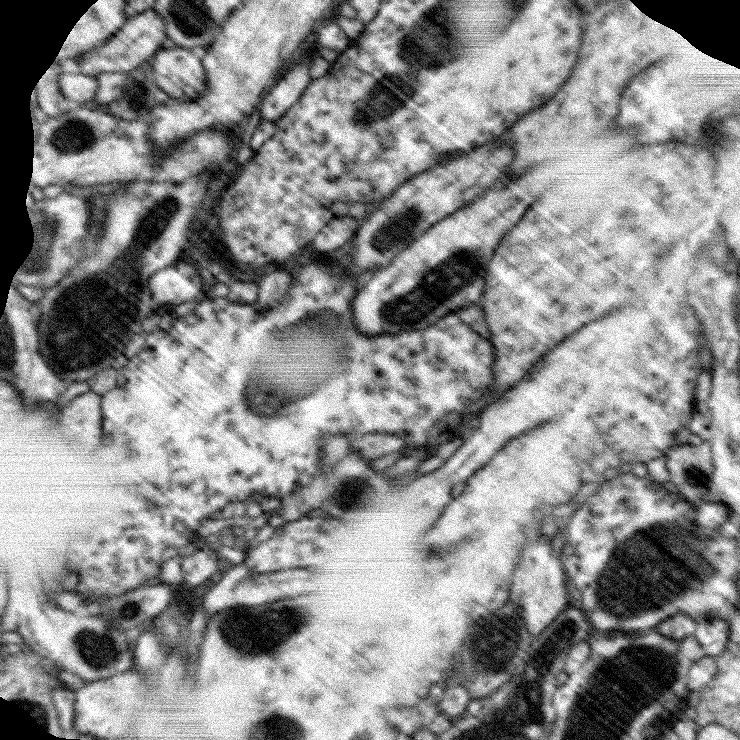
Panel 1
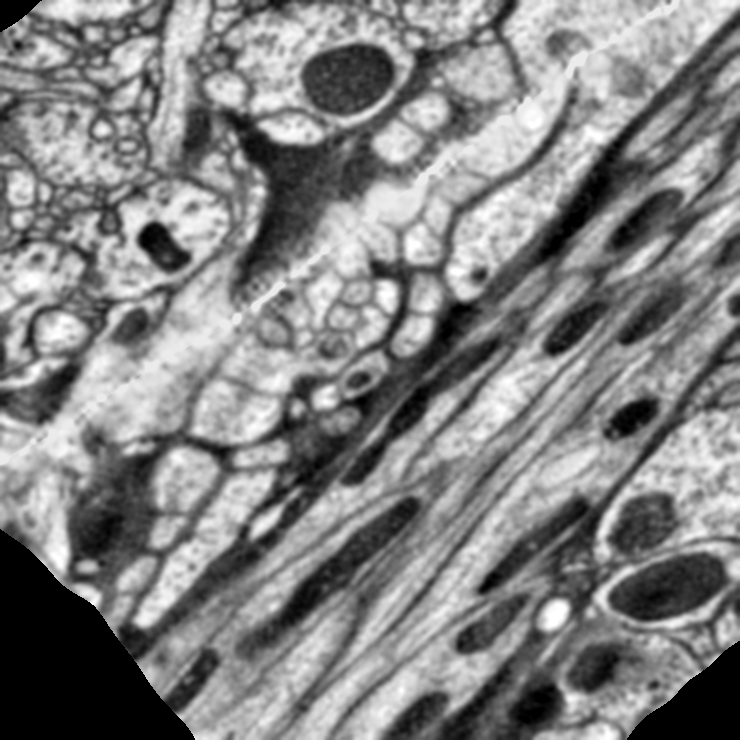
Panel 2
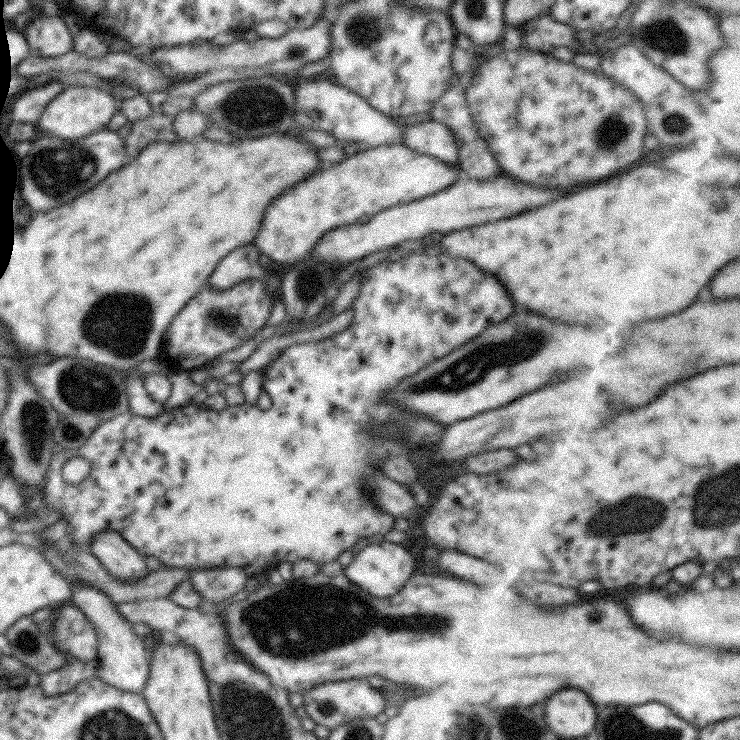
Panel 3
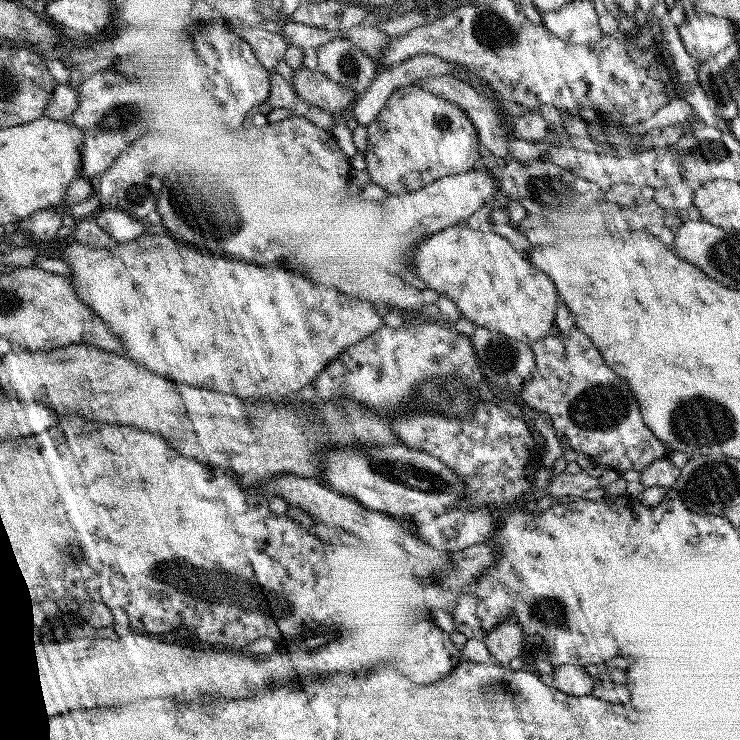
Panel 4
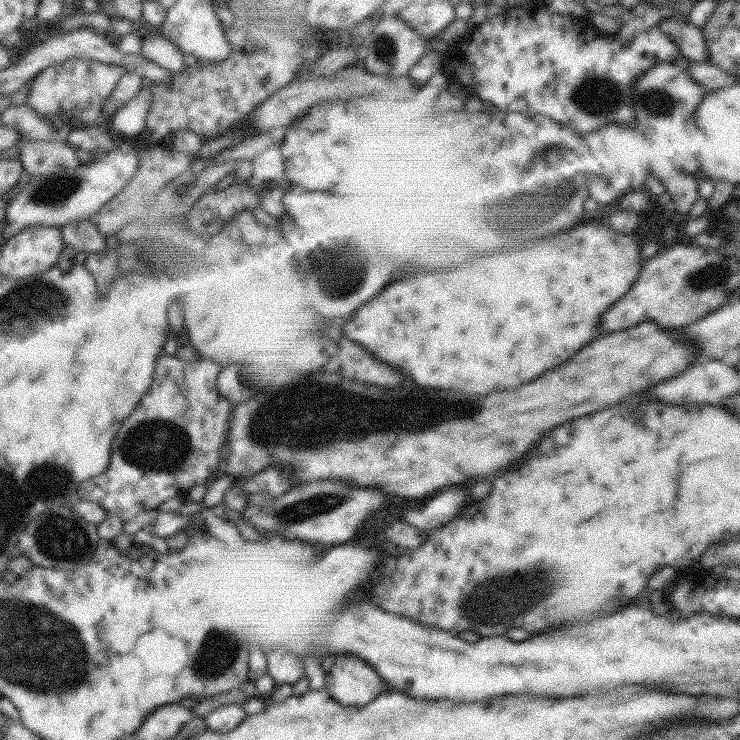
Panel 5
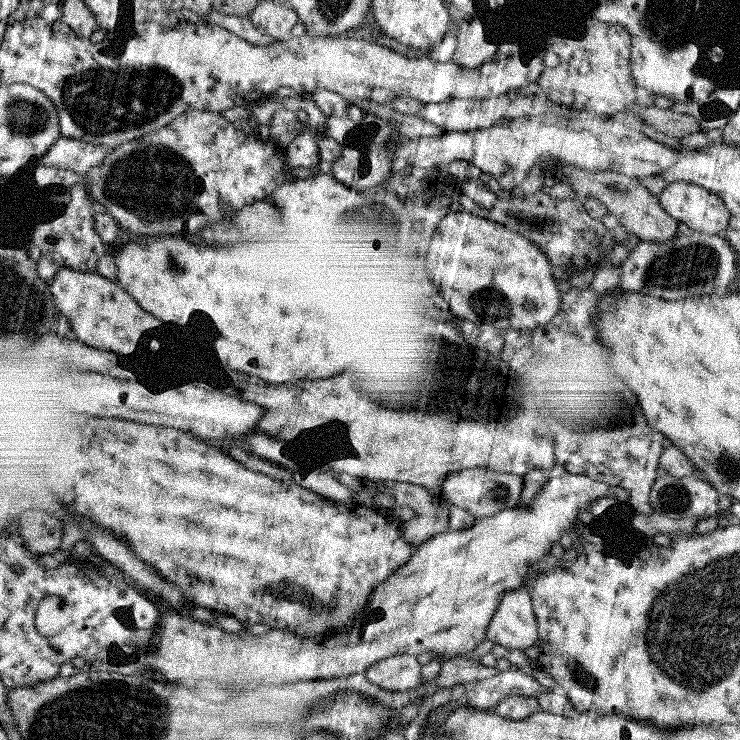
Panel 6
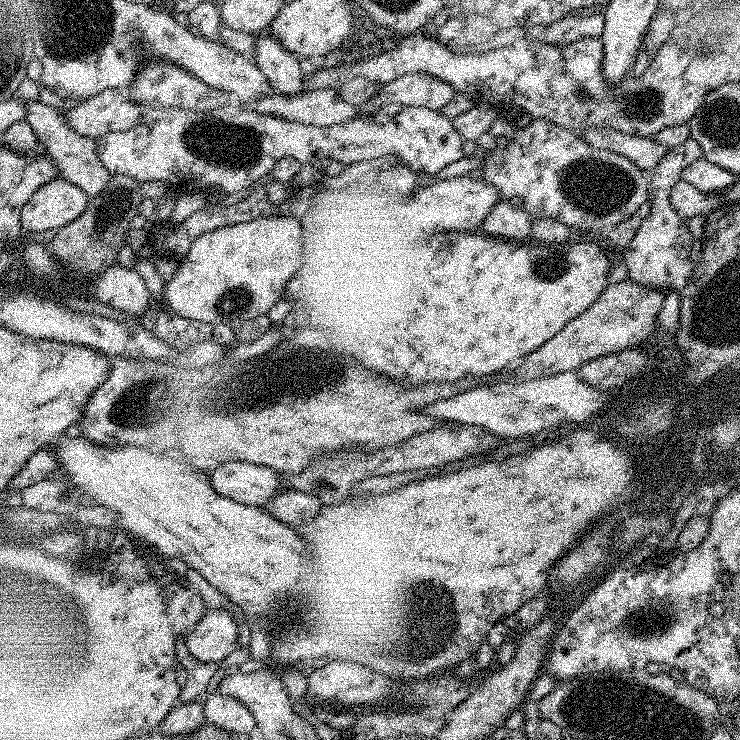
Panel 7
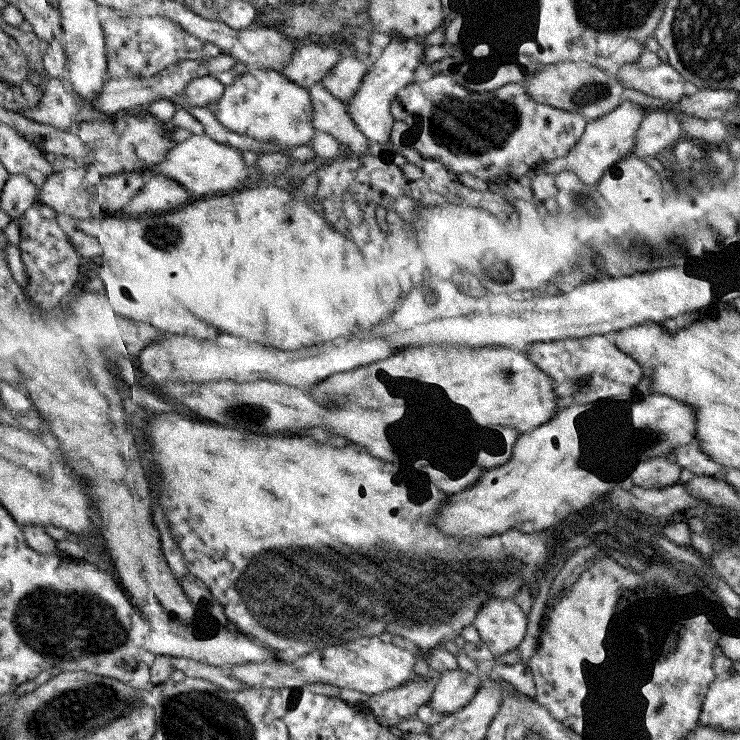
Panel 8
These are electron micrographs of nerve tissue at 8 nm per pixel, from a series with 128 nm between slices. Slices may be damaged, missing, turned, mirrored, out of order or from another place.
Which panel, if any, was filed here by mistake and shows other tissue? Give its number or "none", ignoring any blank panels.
2

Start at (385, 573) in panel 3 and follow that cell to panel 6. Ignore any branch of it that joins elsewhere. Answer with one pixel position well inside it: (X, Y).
(397, 674)

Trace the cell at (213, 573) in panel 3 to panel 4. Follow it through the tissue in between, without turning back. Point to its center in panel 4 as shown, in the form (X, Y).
(572, 679)

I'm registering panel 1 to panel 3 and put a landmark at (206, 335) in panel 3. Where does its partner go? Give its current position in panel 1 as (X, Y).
(273, 564)

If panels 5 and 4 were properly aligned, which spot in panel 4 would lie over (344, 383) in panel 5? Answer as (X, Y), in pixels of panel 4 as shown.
(409, 368)

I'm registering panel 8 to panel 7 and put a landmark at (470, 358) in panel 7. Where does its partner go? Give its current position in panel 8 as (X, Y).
(240, 318)

